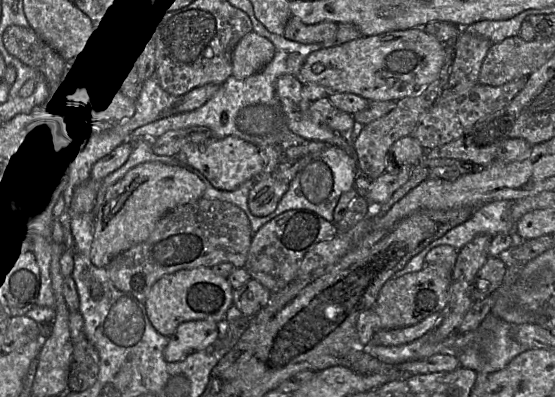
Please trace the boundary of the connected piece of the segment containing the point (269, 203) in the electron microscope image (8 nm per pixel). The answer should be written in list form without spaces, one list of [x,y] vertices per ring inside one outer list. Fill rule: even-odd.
[[[271,175],[253,180],[255,182],[249,192],[248,207],[255,216],[269,215],[276,209],[289,183],[276,180]]]

